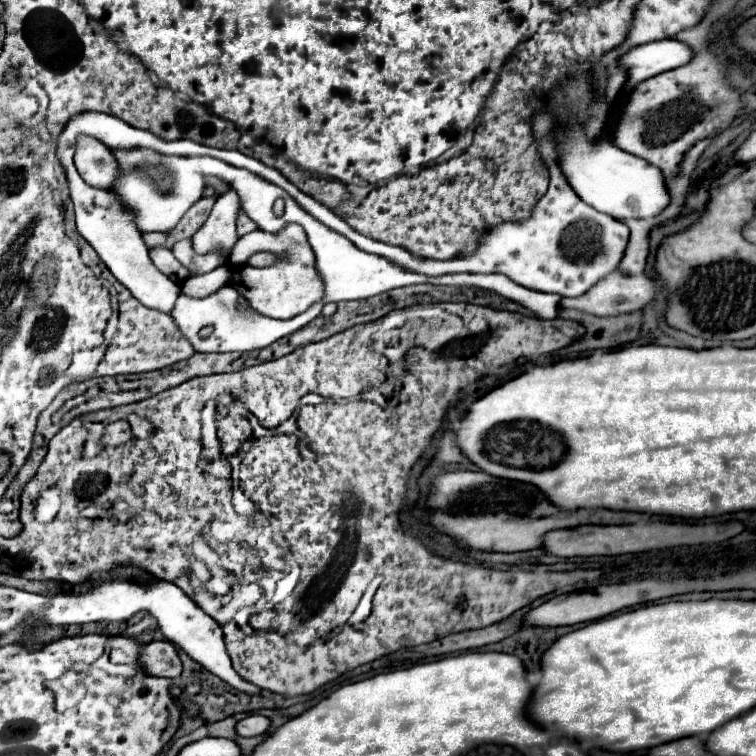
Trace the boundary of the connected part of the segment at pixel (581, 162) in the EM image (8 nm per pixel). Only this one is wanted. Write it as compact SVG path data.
M580 124L564 132L564 142L560 144L558 152L560 168L566 174L574 192L598 212L610 214L616 220L652 218L670 204L670 192L664 184L664 174L660 172L660 168L616 148L610 140L602 140L596 146L588 144L588 138L584 136Z

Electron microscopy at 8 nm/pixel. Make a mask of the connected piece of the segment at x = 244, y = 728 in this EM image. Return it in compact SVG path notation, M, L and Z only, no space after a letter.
M254 714L254 716L246 716L244 720L240 720L236 724L236 732L240 736L262 736L266 734L270 728L270 720L266 716Z

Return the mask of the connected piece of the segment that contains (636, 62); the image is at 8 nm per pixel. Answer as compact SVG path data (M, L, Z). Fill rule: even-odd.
M676 38L650 42L650 44L632 48L620 60L620 64L624 64L630 74L626 90L632 90L636 84L640 84L652 76L658 76L660 72L668 72L672 68L680 68L680 66L688 64L688 60L692 60L692 56L694 56L694 52Z

